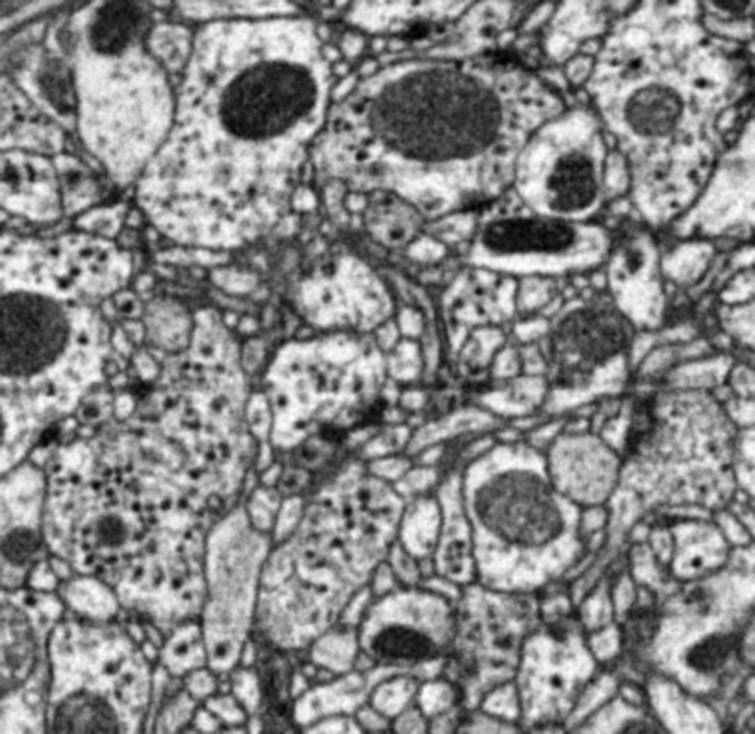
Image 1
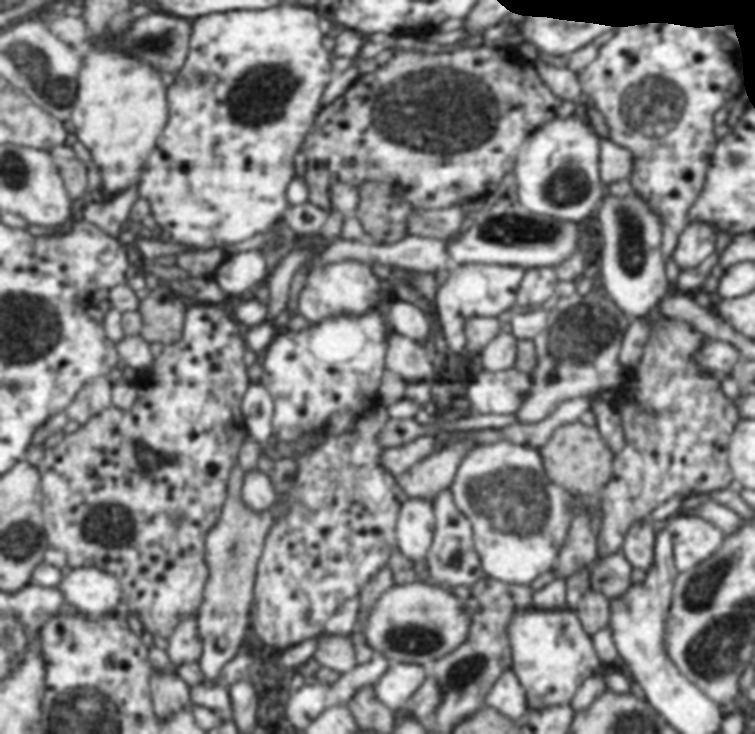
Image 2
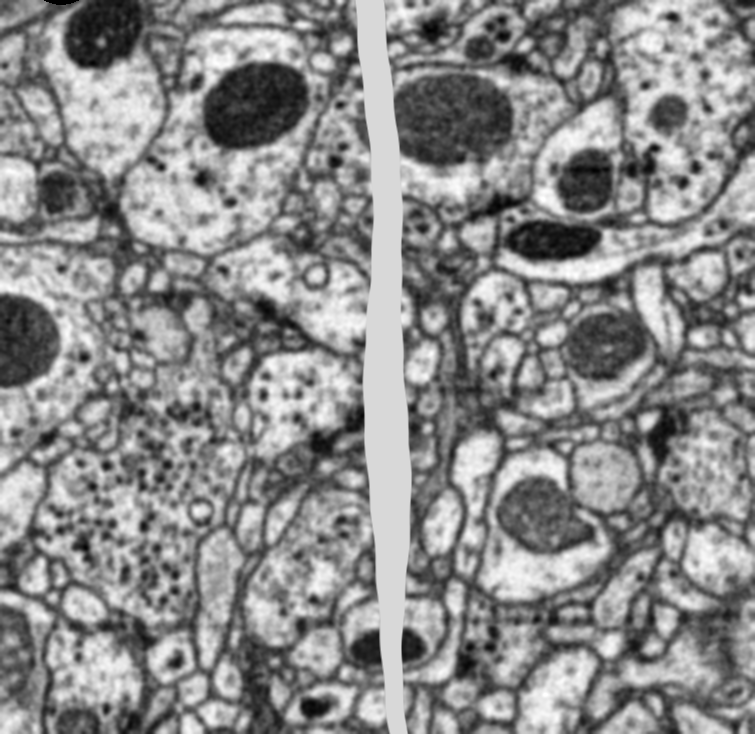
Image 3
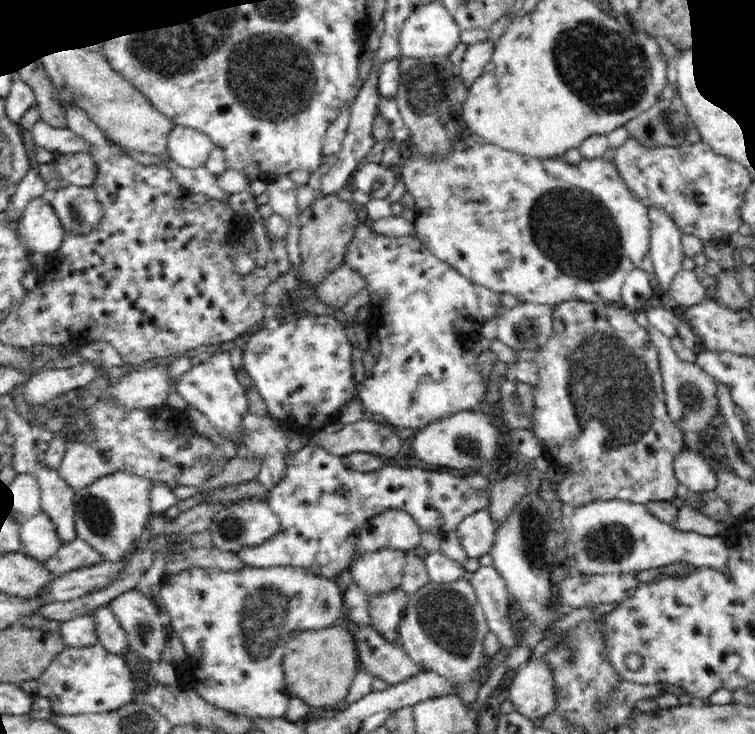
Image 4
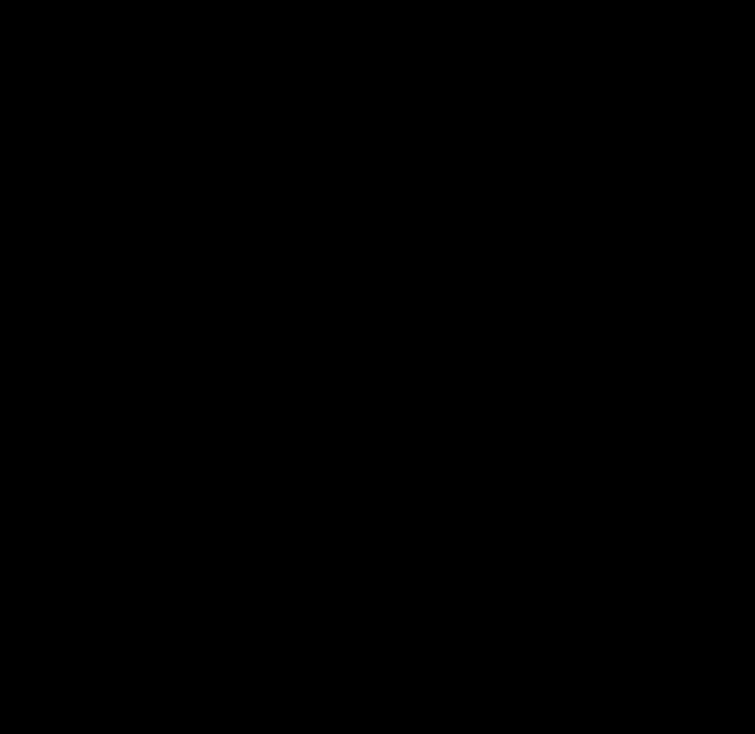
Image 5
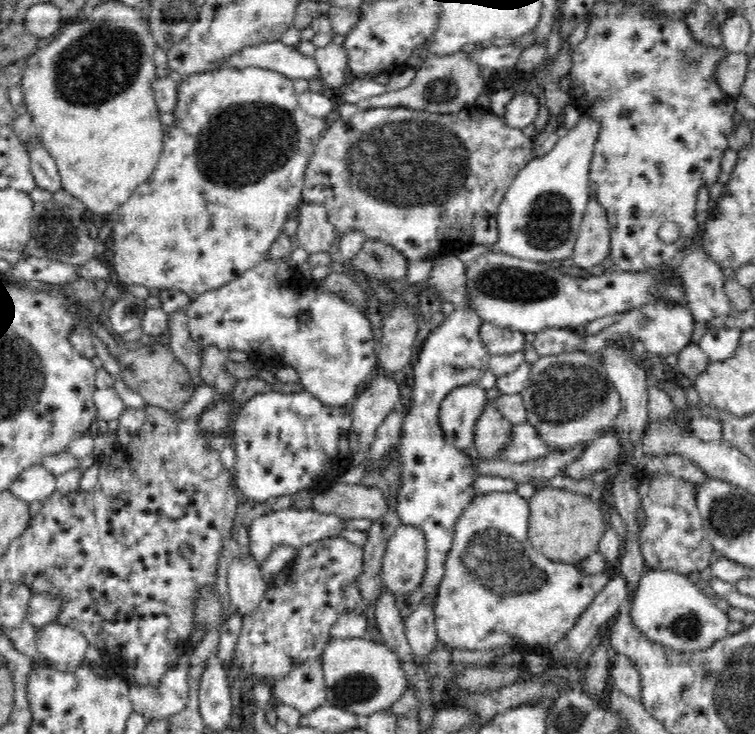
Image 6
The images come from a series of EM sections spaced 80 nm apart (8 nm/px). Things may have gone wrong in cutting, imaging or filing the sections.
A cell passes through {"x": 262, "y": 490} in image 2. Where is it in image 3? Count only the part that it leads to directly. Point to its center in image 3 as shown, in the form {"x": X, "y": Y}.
{"x": 249, "y": 529}

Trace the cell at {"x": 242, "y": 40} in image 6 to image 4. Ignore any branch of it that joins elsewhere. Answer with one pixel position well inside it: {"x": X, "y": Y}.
{"x": 701, "y": 193}

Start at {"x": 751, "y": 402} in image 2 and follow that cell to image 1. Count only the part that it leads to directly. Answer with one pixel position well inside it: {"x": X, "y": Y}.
{"x": 745, "y": 413}

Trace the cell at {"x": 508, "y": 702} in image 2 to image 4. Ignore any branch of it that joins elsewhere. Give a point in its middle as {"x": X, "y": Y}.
{"x": 79, "y": 633}

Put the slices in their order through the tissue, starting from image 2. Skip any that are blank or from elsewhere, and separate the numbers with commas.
2, 1, 3, 6, 4

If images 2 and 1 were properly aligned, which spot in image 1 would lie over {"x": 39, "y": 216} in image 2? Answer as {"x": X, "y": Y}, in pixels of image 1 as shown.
{"x": 39, "y": 216}

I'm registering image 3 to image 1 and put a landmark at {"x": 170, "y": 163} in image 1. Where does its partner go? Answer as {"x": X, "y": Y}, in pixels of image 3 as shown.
{"x": 154, "y": 164}

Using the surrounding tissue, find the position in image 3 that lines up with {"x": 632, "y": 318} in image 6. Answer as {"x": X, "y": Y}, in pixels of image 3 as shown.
{"x": 673, "y": 277}

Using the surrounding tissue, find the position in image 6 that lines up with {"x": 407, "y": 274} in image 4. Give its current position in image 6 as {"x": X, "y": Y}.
{"x": 229, "y": 320}

